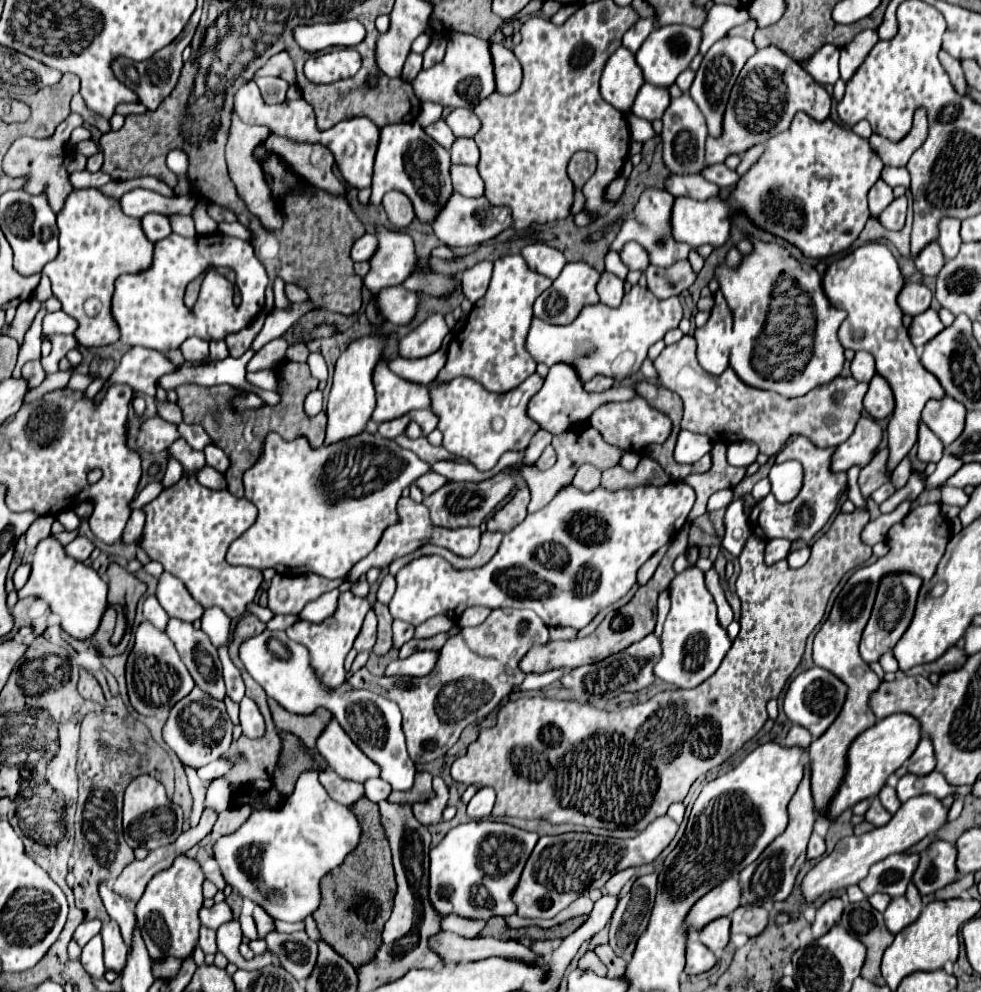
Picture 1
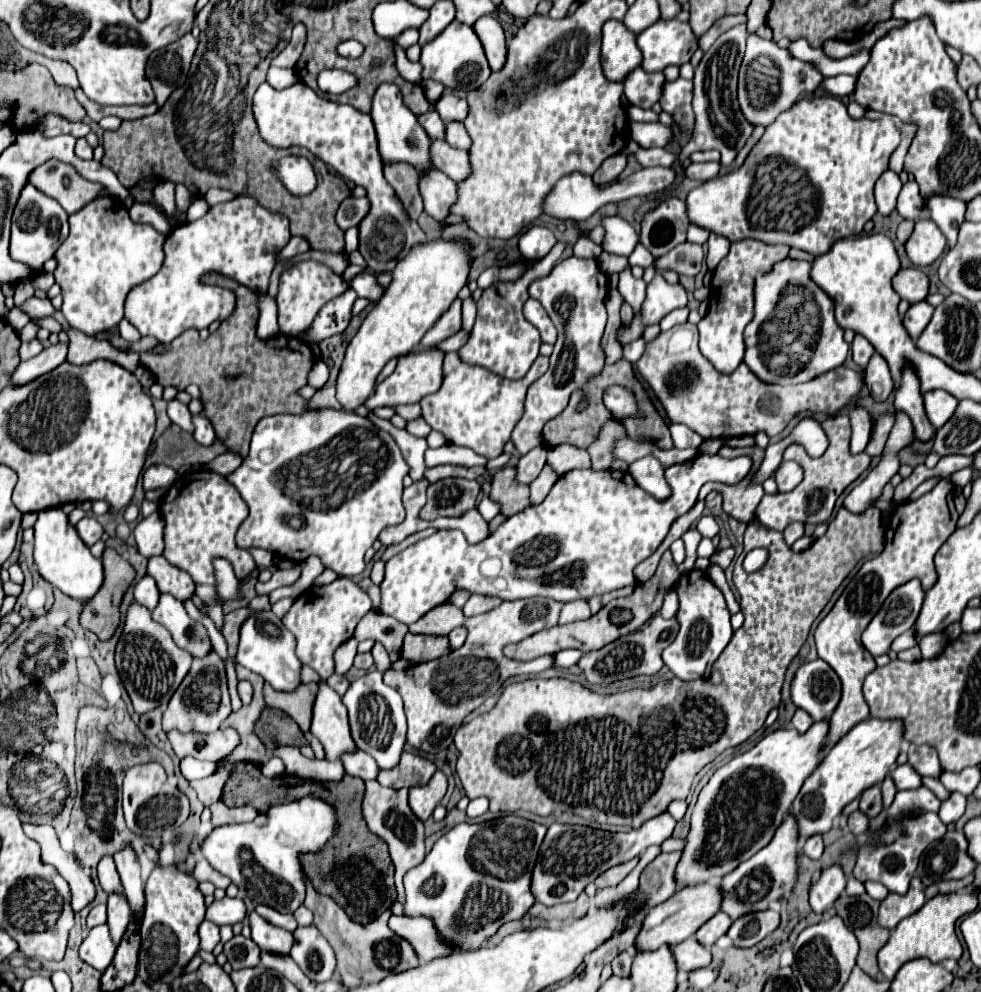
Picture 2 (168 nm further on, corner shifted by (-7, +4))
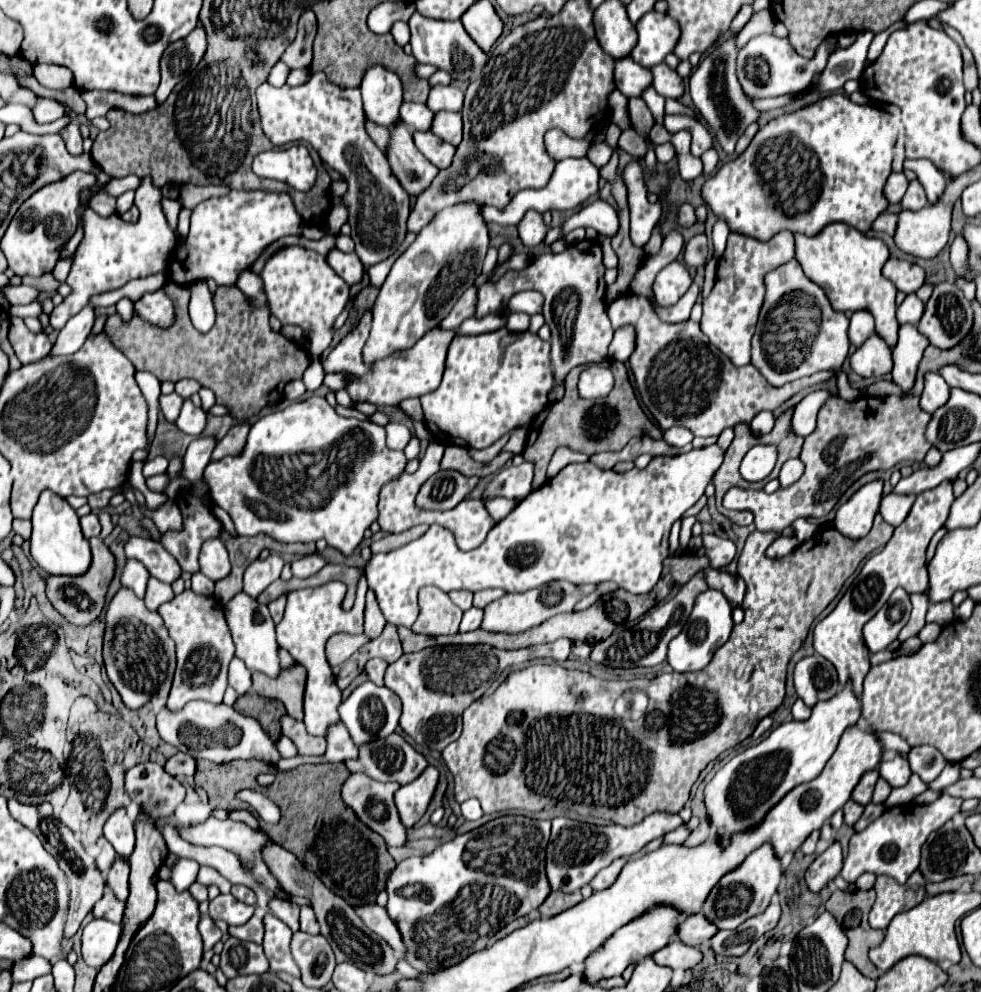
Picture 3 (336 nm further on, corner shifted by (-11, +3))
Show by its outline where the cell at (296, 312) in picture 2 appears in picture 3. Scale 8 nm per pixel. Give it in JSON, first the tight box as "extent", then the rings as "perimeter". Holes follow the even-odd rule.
{"extent":[258,246,348,356],"perimeter":[[[286,246],[278,250],[266,260],[258,276],[264,282],[264,294],[268,296],[272,314],[284,326],[300,326],[312,344],[310,354],[320,356],[330,346],[334,322],[348,302],[348,284],[332,268],[328,268],[328,262],[322,254],[302,246]]]}

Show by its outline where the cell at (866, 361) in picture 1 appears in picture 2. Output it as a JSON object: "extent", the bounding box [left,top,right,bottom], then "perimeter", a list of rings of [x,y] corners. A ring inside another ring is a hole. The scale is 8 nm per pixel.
{"extent":[852,335,874,367],"perimeter":[[[856,335],[854,343],[852,343],[852,357],[854,357],[854,363],[860,365],[860,367],[866,367],[868,365],[868,359],[874,355],[874,347],[862,337],[862,335]]]}

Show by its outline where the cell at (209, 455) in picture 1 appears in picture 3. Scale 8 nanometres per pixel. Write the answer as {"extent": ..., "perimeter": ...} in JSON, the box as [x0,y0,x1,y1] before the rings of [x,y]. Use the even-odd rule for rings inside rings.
{"extent":[174,400,206,436],"perimeter":[[[184,400],[182,408],[180,408],[180,416],[176,418],[174,424],[186,434],[200,436],[206,426],[206,412],[202,408],[196,408],[192,404],[192,400]]]}

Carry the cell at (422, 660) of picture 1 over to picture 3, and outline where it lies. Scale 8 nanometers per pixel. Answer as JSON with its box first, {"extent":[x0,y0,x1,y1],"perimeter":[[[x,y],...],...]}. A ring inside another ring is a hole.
{"extent":[460,608,484,632],"perimeter":[[[470,608],[464,612],[464,618],[462,618],[462,624],[460,624],[460,632],[470,632],[470,630],[476,630],[480,628],[482,624],[482,616],[484,616],[484,610],[482,608]]]}

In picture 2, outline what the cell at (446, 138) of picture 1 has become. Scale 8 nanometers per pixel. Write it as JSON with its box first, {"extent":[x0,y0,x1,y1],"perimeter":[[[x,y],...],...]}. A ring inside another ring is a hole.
{"extent":[418,109,444,139],"perimeter":[[[430,109],[424,115],[420,115],[418,121],[420,121],[420,125],[426,129],[426,133],[432,139],[444,139],[444,121],[440,119],[440,115],[436,115],[434,109]]]}

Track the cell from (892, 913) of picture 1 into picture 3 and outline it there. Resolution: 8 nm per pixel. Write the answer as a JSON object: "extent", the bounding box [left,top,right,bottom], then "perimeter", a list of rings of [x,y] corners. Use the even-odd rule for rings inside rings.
{"extent":[868,870,926,930],"perimeter":[[[916,870],[906,884],[898,884],[890,876],[876,876],[876,902],[868,914],[870,926],[884,930],[896,914],[918,906],[926,898],[924,886],[926,880],[920,870]]]}

